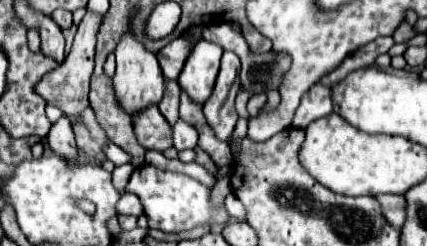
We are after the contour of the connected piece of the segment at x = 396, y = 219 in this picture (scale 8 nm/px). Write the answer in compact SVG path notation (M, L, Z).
M376 196L376 200L380 204L382 216L392 228L404 224L404 206L406 206L404 196Z

